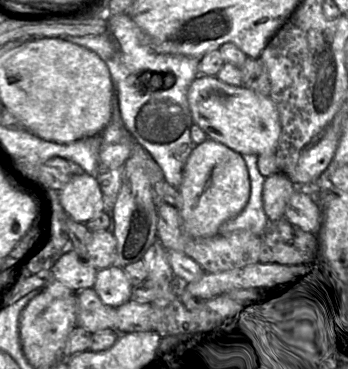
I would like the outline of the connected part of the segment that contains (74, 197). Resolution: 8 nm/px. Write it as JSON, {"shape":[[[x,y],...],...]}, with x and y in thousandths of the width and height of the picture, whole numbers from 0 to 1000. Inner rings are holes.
{"shape":[[[273,474],[210,477],[167,526],[167,547],[190,583],[247,607],[299,572],[296,528]]]}

